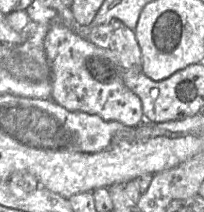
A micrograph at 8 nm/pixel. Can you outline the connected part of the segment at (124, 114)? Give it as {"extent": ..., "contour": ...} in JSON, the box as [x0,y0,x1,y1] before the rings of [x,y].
{"extent":[44,22,144,127],"contour":[[[63,22],[50,25],[44,49],[50,67],[52,101],[68,111],[97,115],[104,121],[117,121],[129,127],[144,121],[141,100],[124,84],[125,69],[108,50],[94,45]]]}

